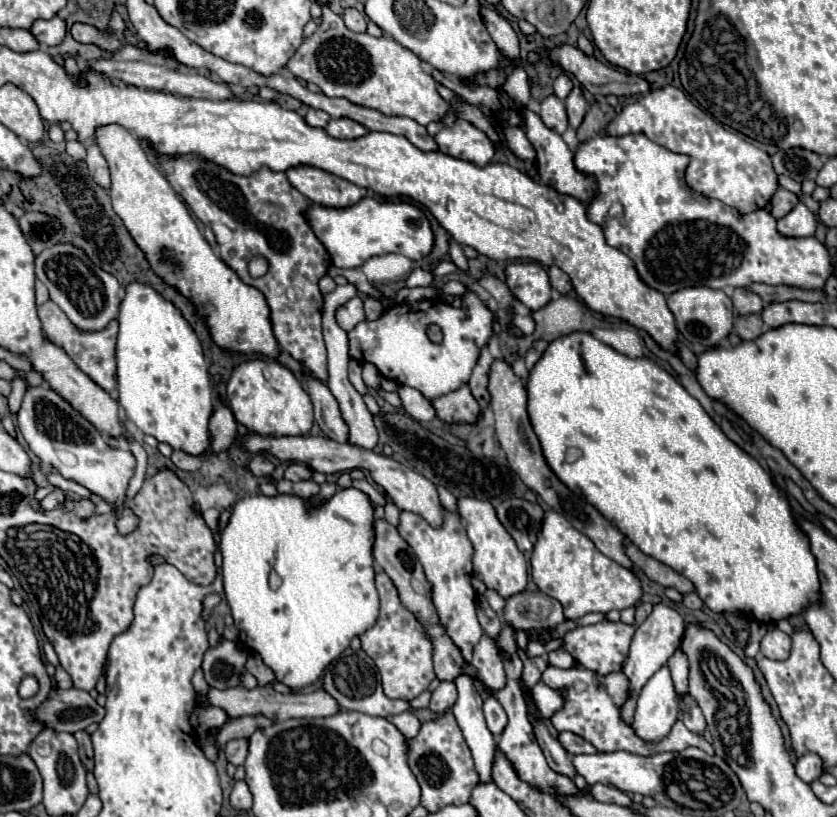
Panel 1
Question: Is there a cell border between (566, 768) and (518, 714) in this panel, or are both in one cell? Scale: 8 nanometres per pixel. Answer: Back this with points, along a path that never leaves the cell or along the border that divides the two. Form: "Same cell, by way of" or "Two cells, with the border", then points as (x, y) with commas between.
Two cells, with the border (533, 723), (533, 733), (536, 735), (548, 766), (551, 766), (551, 769), (555, 770), (558, 774), (563, 774), (574, 781)

